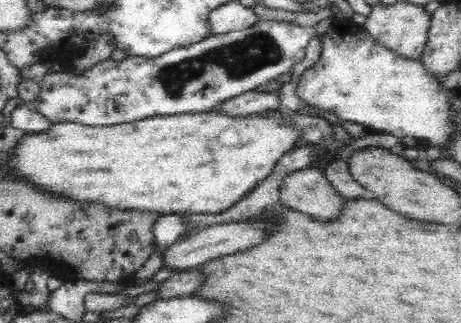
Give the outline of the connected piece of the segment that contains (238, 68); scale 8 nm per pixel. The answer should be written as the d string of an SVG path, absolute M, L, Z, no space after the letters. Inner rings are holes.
M257 21L252 27L242 31L212 35L199 43L168 51L154 59L127 57L122 63L102 61L84 75L74 75L71 70L47 75L40 82L41 92L33 102L38 113L51 124L78 122L90 127L132 123L156 116L206 113L212 111L217 103L250 91L256 85L268 83L272 77L288 72L295 63L303 61L310 39L310 30L294 22Z

